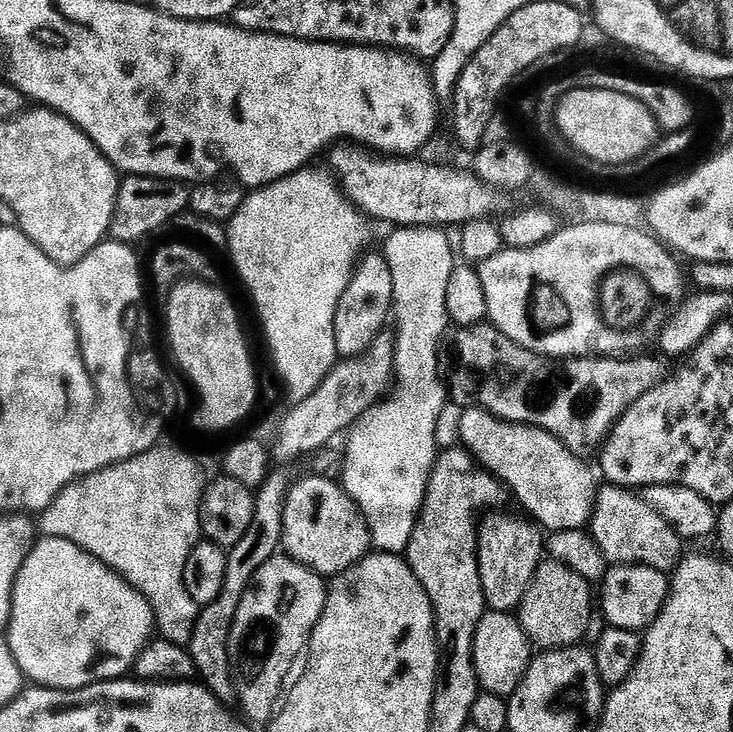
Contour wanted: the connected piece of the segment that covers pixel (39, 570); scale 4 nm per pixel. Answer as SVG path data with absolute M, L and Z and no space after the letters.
M44 534L33 543L14 578L9 622L2 634L14 666L29 685L74 690L121 679L148 631L148 615L142 606L102 565L70 546L70 542Z

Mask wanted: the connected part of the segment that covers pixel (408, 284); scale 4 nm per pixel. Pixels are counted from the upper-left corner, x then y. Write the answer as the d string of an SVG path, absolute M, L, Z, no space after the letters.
M396 228L389 232L392 233L389 234L384 248L382 247L382 255L390 266L390 278L394 278L392 307L394 320L397 320L394 326L394 387L387 398L381 399L375 407L369 409L363 419L347 433L348 449L342 452L342 487L348 497L360 507L360 513L368 523L372 548L378 552L388 552L391 556L400 556L407 553L416 520L424 505L432 468L438 455L436 427L440 424L444 407L449 407L450 404L450 393L442 375L439 354L442 341L450 328L446 290L450 283L450 274L458 267L458 256L454 251L453 237L451 240L444 228Z

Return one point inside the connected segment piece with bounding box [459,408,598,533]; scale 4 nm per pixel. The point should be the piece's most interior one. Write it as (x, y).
(551, 483)

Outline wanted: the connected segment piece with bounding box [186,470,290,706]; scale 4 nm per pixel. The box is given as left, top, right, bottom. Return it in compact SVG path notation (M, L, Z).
M274 470L255 493L254 518L250 518L250 527L246 529L246 534L242 534L242 542L235 544L228 552L226 582L222 582L222 594L218 594L214 602L201 607L200 616L194 622L194 634L186 645L190 658L194 658L199 683L208 688L210 694L225 706L231 705L236 700L236 687L232 681L232 667L228 653L234 614L244 597L244 591L252 585L254 574L262 570L262 566L266 566L271 556L281 551L282 514L289 487L290 479L288 480L287 474Z

